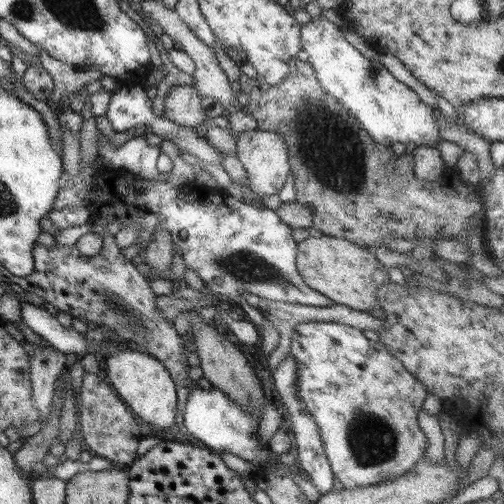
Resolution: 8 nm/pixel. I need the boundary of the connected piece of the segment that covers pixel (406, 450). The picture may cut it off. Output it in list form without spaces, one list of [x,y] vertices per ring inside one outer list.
[[[308,321],[294,326],[291,334],[290,353],[297,360],[297,396],[300,397],[306,411],[312,415],[313,422],[316,423],[317,430],[319,430],[332,472],[335,478],[342,482],[344,488],[358,488],[386,482],[391,478],[395,478],[395,476],[402,476],[405,472],[409,472],[417,466],[420,460],[424,459],[425,450],[428,448],[428,439],[420,428],[417,419],[428,392],[426,387],[415,376],[412,376],[410,371],[406,370],[400,360],[388,352],[386,346],[368,340],[362,331],[351,328],[346,324],[338,324],[332,321]]]

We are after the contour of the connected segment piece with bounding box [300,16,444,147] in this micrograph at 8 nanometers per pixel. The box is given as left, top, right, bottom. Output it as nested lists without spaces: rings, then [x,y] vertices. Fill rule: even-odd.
[[[323,16],[301,25],[302,49],[308,53],[308,62],[324,90],[340,101],[380,144],[392,146],[395,142],[414,142],[418,147],[435,147],[438,141],[444,141],[435,121],[434,108],[424,104],[407,84],[396,80],[381,62],[377,64],[360,54],[343,33],[338,25]]]

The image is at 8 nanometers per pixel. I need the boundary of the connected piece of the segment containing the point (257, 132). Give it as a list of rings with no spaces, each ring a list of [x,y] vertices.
[[[256,128],[237,133],[235,140],[237,141],[235,155],[247,172],[247,186],[253,194],[256,194],[256,198],[278,194],[284,186],[288,174],[291,174],[289,150],[284,137]]]

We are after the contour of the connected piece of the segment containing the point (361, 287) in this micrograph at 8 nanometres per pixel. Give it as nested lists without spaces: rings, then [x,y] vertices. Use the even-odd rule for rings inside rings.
[[[335,236],[308,237],[300,241],[297,248],[296,267],[304,283],[315,292],[326,296],[332,303],[369,312],[378,307],[377,290],[390,282],[384,264],[367,248]]]

